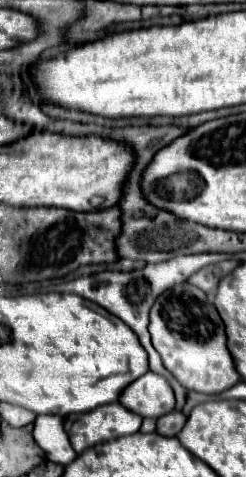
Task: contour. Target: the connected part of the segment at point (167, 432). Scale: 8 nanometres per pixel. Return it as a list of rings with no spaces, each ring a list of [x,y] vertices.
[[[172,410],[172,412],[158,418],[156,432],[162,434],[162,436],[176,436],[182,430],[184,422],[186,422],[186,416],[182,412],[178,412],[178,410]]]

